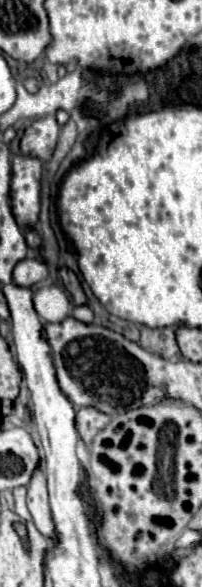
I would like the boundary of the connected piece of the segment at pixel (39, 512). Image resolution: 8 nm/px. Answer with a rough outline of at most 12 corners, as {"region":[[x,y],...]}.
{"region":[[43,466],[27,486],[27,508],[37,530],[49,540],[55,528]]}

